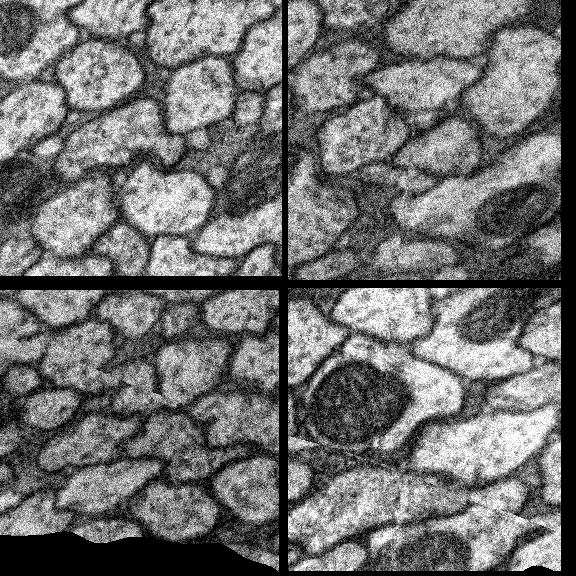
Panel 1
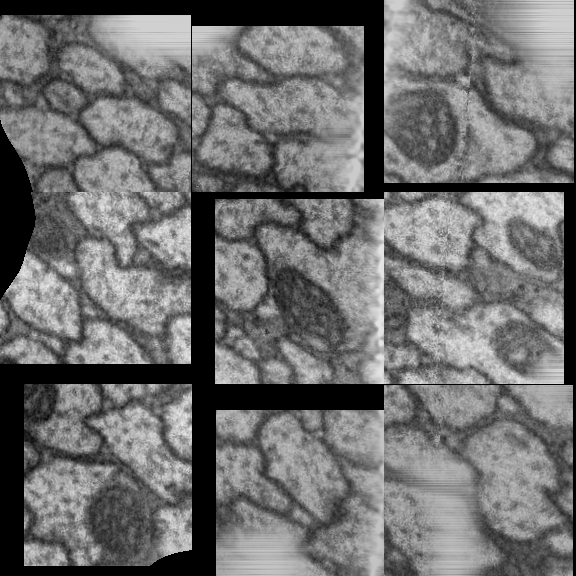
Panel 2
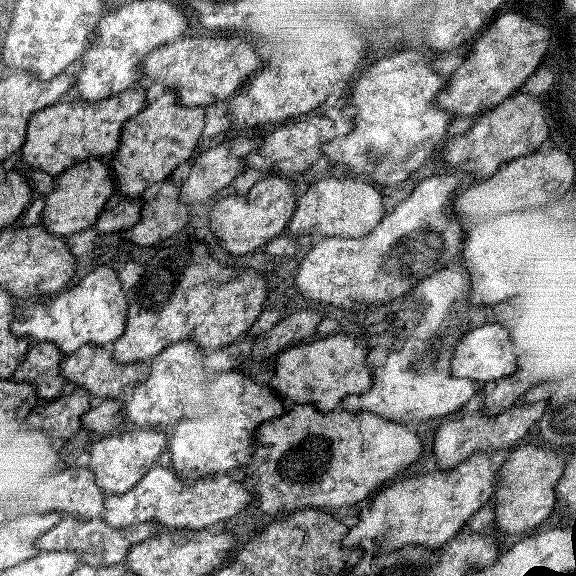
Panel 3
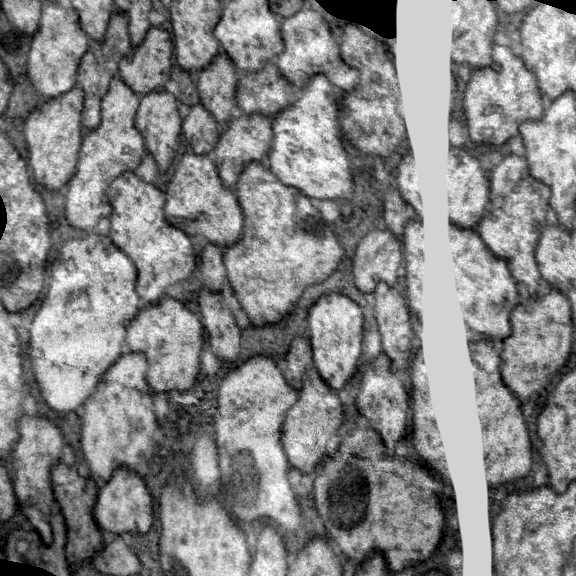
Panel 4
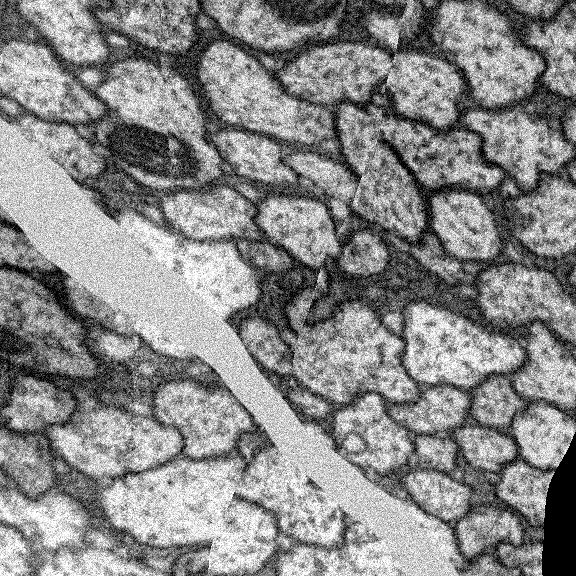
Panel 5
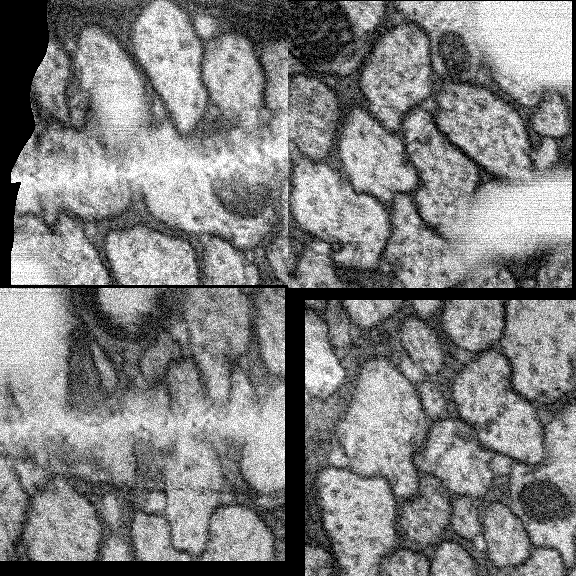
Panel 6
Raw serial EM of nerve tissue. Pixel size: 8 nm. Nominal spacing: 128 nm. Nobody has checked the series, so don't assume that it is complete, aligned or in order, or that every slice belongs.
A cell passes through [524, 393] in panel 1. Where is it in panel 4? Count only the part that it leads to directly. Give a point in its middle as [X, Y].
[39, 444]

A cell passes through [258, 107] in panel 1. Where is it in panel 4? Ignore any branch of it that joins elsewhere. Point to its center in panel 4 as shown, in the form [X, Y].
[397, 213]

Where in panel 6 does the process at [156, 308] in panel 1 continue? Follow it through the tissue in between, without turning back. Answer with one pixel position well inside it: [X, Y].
[452, 571]

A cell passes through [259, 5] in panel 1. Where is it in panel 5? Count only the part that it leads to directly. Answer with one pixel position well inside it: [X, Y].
[452, 158]

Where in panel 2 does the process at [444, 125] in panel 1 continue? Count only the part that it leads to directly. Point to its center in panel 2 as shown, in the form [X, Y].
[460, 398]

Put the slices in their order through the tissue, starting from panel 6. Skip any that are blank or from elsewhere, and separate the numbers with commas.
6, 5, 4, 3, 2, 1

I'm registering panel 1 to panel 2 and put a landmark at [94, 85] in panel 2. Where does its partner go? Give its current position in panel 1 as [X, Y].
[37, 404]

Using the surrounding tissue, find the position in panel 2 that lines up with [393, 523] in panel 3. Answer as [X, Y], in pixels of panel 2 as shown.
[499, 60]

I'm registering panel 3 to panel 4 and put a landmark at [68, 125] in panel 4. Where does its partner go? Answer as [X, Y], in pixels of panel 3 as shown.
[143, 562]

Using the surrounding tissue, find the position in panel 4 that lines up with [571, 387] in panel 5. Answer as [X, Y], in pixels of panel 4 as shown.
[298, 8]

